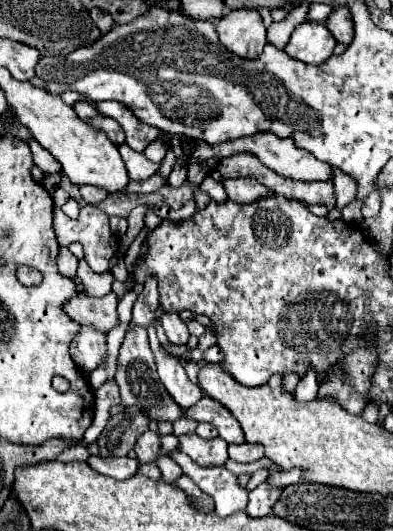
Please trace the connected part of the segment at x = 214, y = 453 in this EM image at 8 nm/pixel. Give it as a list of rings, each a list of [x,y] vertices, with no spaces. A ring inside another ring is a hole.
[[[189,433],[189,435],[179,435],[177,439],[179,439],[179,449],[203,467],[223,465],[229,459],[227,441],[223,441],[221,437],[205,441],[197,433]]]

